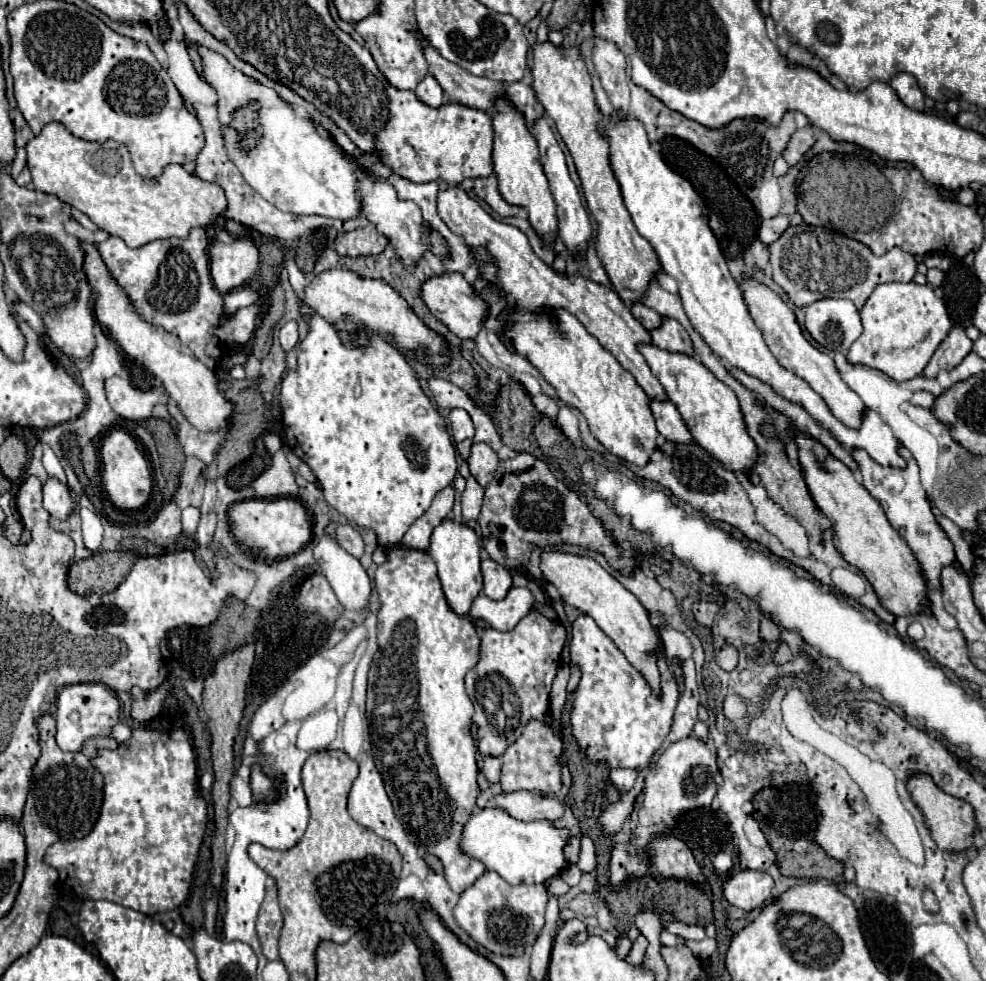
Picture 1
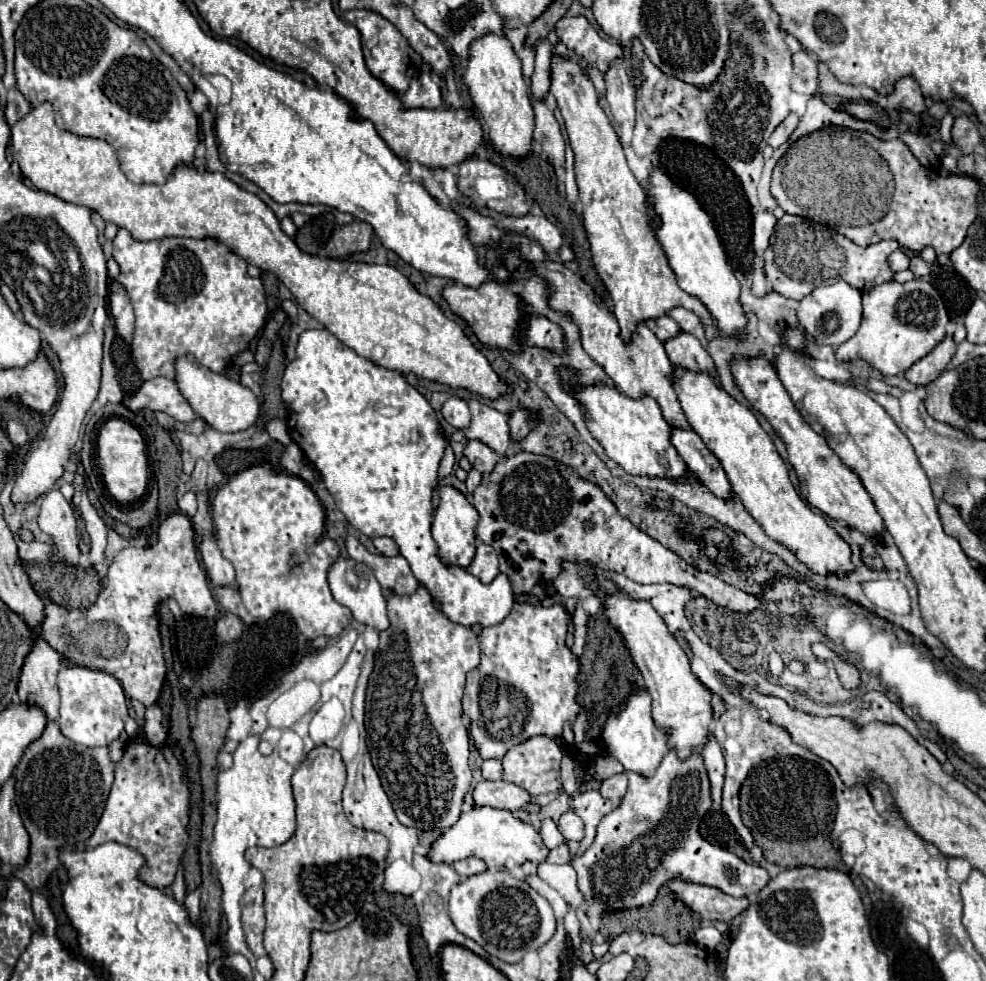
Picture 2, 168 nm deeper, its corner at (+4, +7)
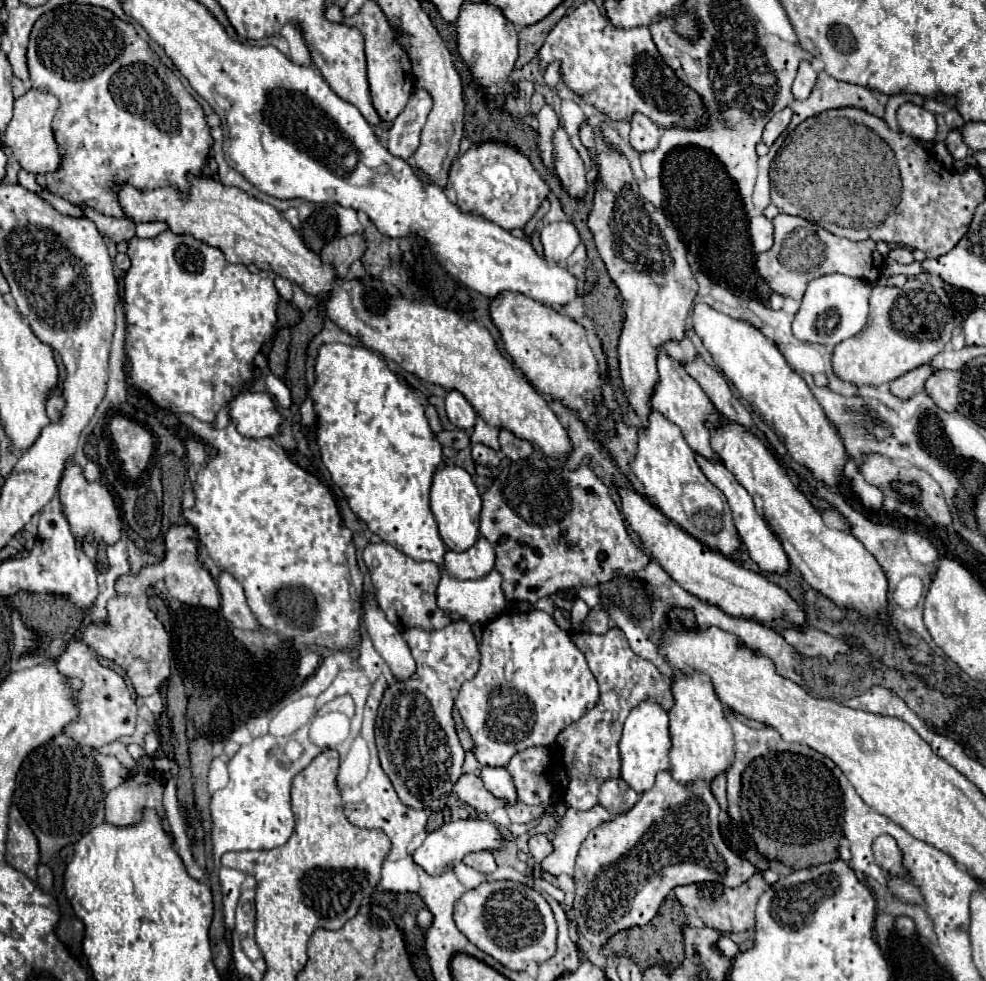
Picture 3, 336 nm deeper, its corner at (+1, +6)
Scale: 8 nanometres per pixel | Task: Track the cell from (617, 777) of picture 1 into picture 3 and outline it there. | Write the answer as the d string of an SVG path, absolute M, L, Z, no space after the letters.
M607 779L599 789L599 803L611 813L619 815L637 803L639 795L623 779Z

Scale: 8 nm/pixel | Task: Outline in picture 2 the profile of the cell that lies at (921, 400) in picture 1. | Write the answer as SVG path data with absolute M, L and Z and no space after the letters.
M872 380L866 388L868 388L868 390L872 390L872 392L886 392L886 394L892 394L892 396L902 396L902 390L892 388L892 386L884 384L882 380Z

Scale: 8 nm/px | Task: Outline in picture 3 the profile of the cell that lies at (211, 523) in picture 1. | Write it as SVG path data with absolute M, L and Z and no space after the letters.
M219 571L217 587L221 593L221 611L225 619L229 619L235 627L241 629L259 629L259 623L255 621L251 609L247 607L243 587L229 571Z

